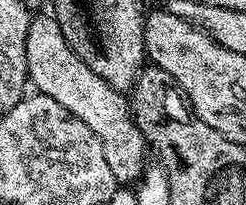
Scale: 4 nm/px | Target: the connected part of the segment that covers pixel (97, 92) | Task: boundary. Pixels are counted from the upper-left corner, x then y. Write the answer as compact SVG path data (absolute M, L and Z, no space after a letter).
M35 16L30 22L30 30L27 35L27 75L29 84L37 92L48 95L48 99L56 99L56 103L60 103L60 107L72 111L72 115L76 115L76 119L80 119L80 123L84 123L84 127L88 127L88 131L92 131L92 135L96 135L96 139L100 139L100 147L104 147L104 160L107 161L115 182L119 186L130 187L135 184L133 181L141 179L142 172L146 169L148 146L146 137L134 122L134 114L130 112L129 100L119 90L113 89L104 79L100 79L100 75L96 75L96 71L92 71L88 67L88 63L84 63L84 59L80 59L80 55L76 55L76 51L72 51L72 47L66 41L65 35L60 31L58 22L54 20L53 16Z

